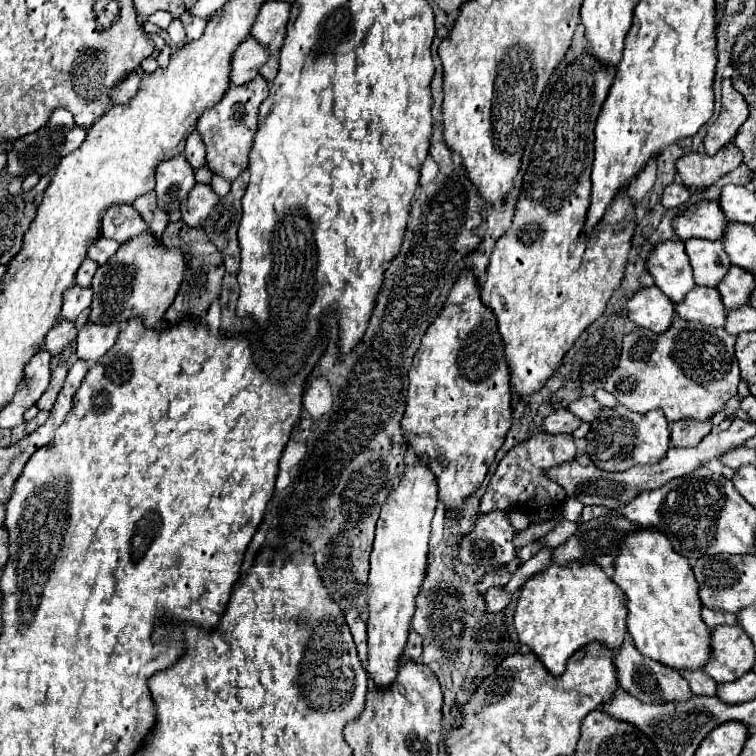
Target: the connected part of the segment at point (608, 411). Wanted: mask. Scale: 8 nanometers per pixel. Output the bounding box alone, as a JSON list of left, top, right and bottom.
[585,406,669,472]

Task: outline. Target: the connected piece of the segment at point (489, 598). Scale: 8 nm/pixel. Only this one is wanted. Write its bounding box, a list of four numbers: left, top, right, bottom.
[483,588,511,612]

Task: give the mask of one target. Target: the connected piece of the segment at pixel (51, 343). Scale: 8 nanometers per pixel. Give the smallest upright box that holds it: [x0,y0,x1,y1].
[45,310,89,354]

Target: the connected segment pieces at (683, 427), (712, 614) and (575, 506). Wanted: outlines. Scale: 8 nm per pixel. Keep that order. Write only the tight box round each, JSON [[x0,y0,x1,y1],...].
[[671,420,711,446],[701,608,737,628],[561,497,584,521]]

